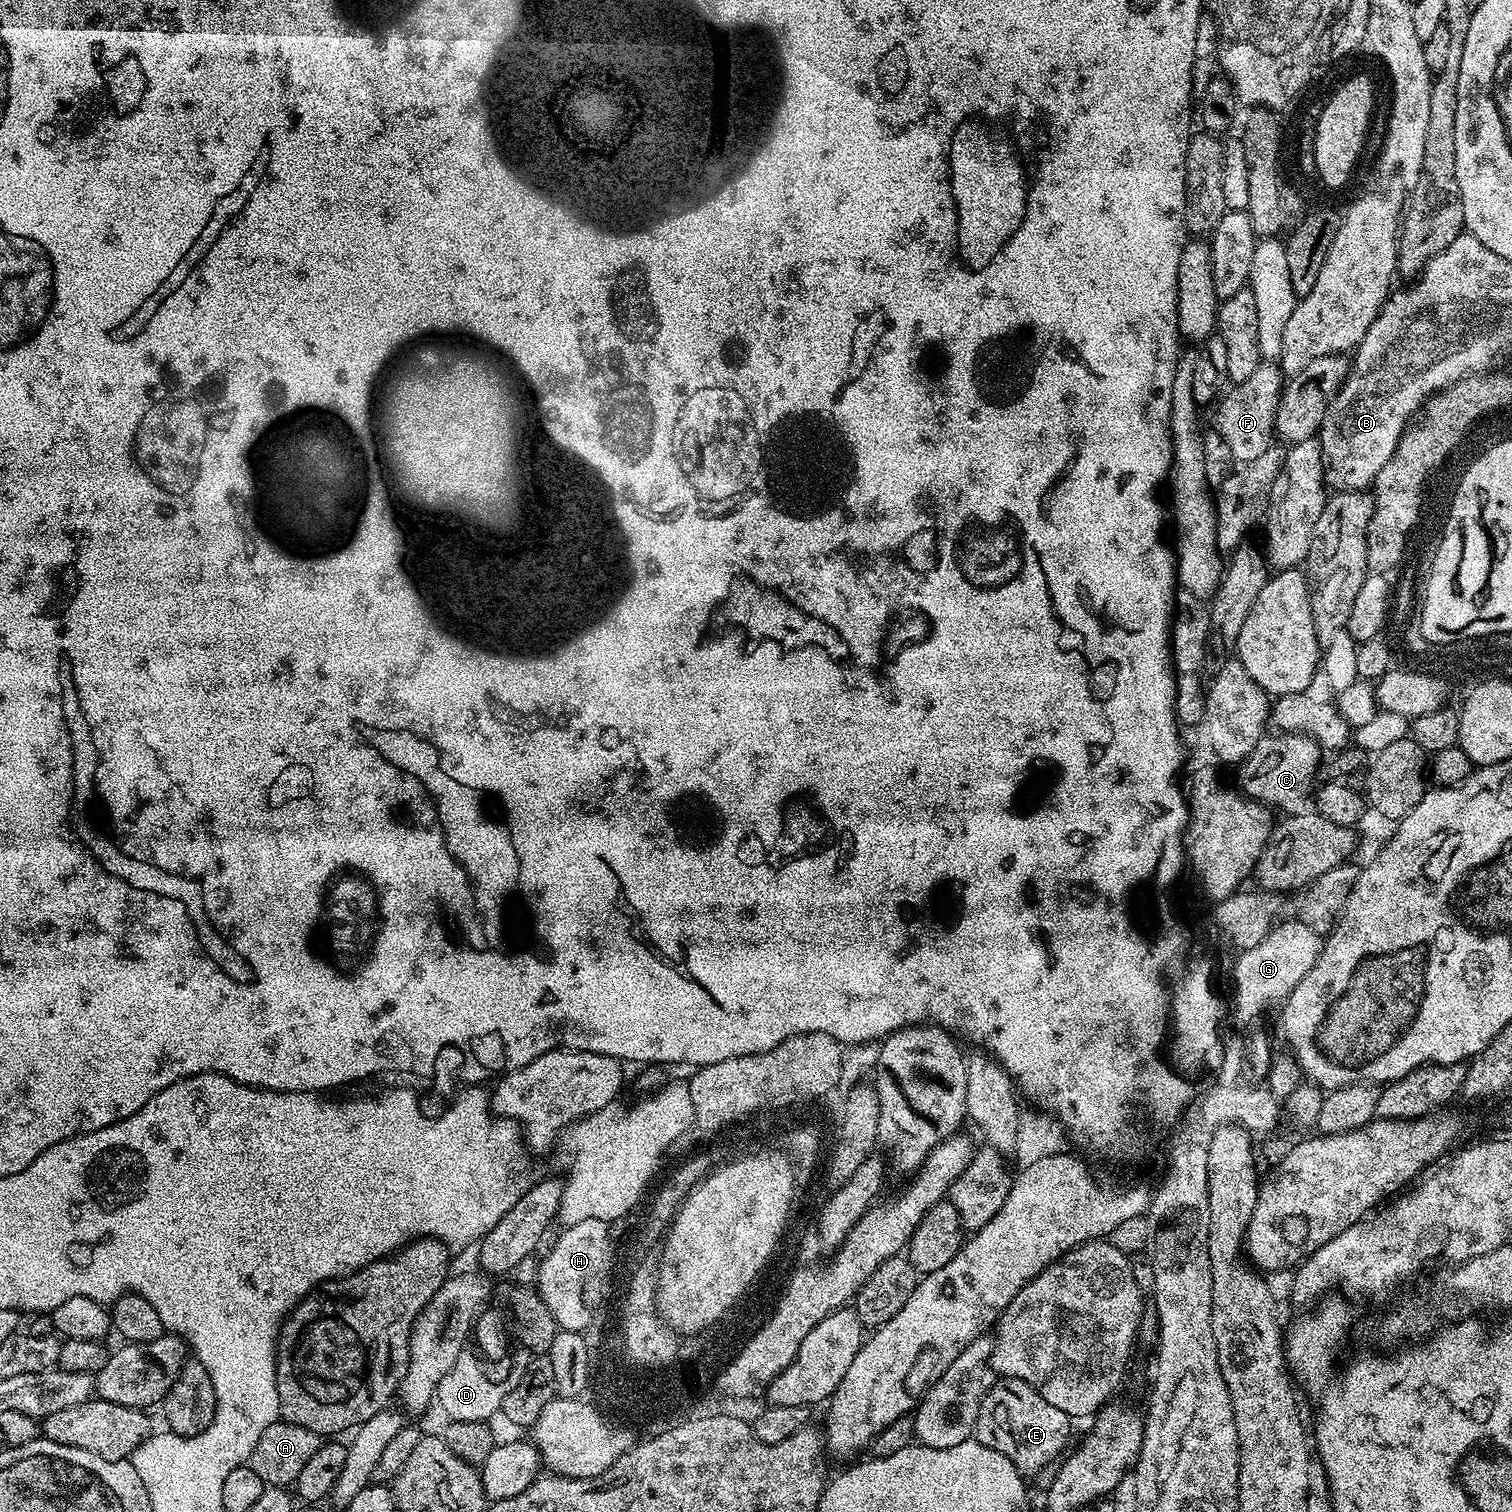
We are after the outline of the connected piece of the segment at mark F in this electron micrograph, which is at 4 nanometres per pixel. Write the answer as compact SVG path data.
M1262 362L1258 366L1258 370L1254 370L1254 374L1250 374L1250 378L1246 378L1246 382L1229 387L1229 392L1223 393L1222 399L1219 401L1220 413L1216 416L1215 431L1219 432L1220 437L1226 442L1226 446L1230 446L1232 451L1232 460L1243 462L1252 460L1262 454L1268 448L1274 438L1274 429L1276 427L1276 415L1278 414L1278 406L1280 405L1280 393L1282 391L1282 373L1275 363L1268 364Z

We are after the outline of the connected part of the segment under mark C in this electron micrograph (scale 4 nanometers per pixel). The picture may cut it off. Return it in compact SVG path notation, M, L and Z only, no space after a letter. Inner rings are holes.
M1281 731L1274 735L1261 737L1253 752L1239 765L1239 791L1284 816L1313 811L1316 767L1320 764L1321 747L1312 737L1300 732Z

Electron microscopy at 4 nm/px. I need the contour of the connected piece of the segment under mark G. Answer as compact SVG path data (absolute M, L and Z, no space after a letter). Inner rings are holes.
M1299 918L1277 923L1258 942L1258 946L1243 949L1232 968L1232 1020L1242 1026L1255 1025L1256 1019L1271 1004L1279 1005L1310 974L1314 962L1318 962L1324 940L1321 933L1310 930Z

